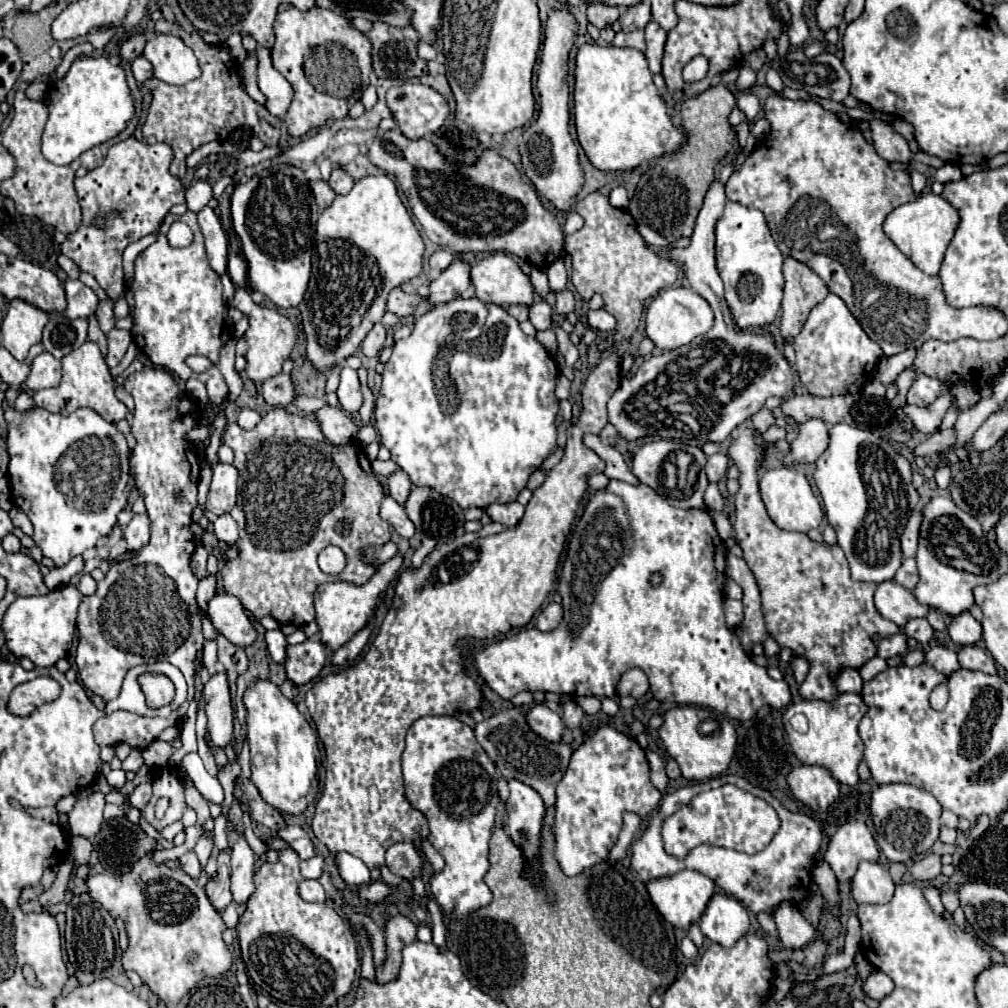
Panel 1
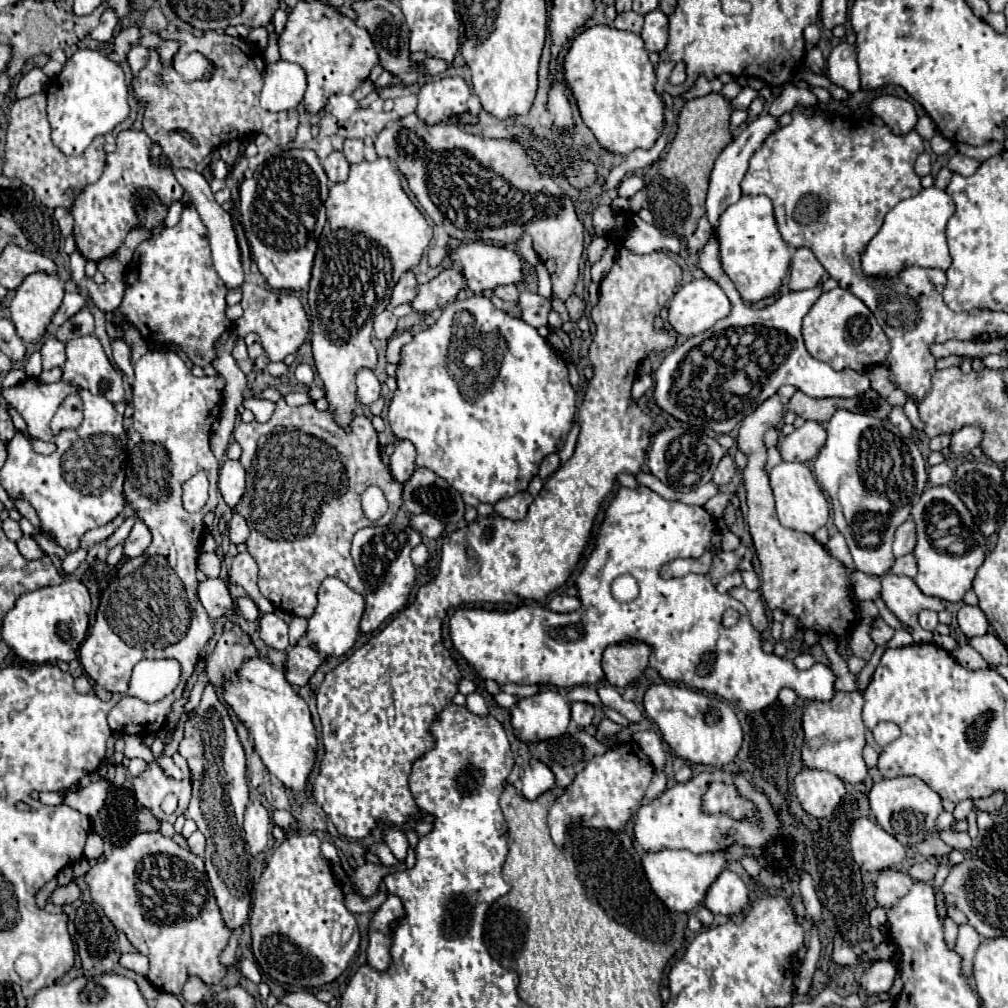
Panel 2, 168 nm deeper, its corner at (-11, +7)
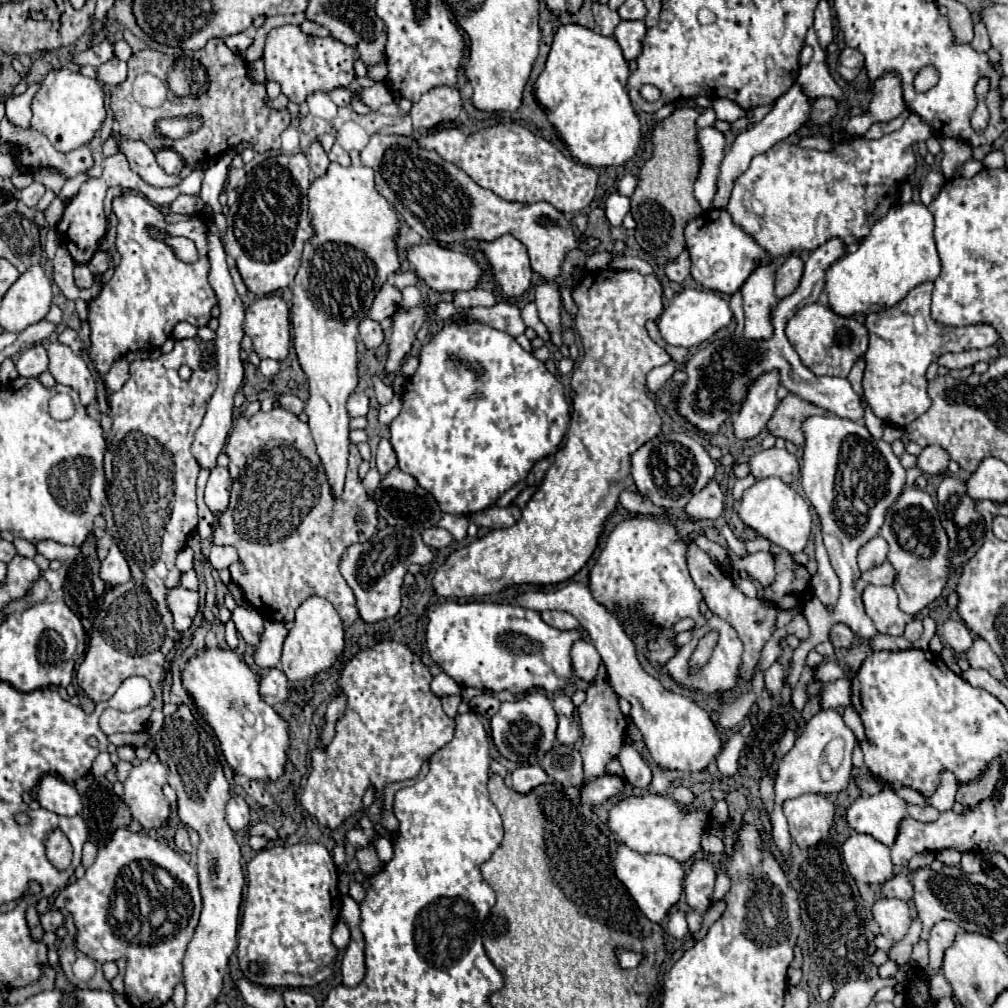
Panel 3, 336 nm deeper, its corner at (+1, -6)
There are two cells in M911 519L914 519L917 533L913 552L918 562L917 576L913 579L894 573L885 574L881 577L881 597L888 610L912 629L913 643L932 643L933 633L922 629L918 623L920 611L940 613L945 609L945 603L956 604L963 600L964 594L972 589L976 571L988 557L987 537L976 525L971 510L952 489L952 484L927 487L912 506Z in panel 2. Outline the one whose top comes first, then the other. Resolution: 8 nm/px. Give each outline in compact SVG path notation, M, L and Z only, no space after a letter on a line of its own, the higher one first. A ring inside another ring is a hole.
M952 484L927 487L912 506L911 519L914 519L917 533L913 554L918 562L918 573L914 583L926 596L935 596L945 603L960 602L972 589L976 571L988 557L987 537L976 525L971 510L952 489Z
M894 573L881 577L881 597L888 610L912 629L913 643L932 643L933 633L920 627L918 616L922 610L940 613L945 609L945 601L935 596L926 596L916 586L913 578Z

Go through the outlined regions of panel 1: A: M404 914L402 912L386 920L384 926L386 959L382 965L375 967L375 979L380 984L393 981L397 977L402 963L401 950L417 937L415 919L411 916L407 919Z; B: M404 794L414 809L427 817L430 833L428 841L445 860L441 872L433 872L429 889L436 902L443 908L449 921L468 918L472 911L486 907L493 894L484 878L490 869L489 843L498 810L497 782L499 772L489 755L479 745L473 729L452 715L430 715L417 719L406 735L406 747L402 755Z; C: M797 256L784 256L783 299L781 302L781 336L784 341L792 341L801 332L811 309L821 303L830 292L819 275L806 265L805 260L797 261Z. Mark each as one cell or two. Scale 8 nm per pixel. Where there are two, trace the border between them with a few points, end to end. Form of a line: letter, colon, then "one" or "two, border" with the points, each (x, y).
A: one
B: one
C: one

